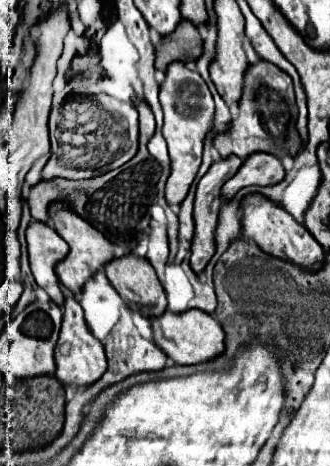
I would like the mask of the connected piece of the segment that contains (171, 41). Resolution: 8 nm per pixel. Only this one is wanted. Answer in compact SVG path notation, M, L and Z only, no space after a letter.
M181 20L181 26L173 34L161 38L161 44L155 46L155 66L165 72L165 66L173 60L197 58L201 54L201 36L193 22Z

